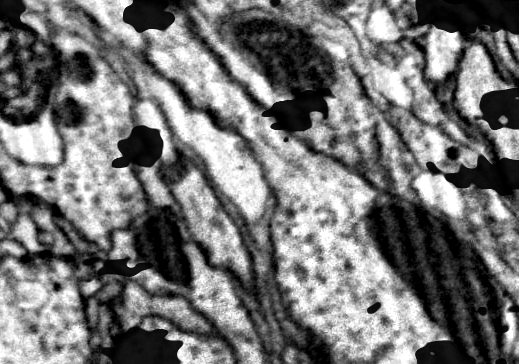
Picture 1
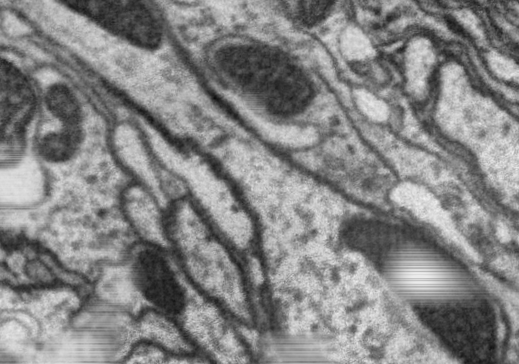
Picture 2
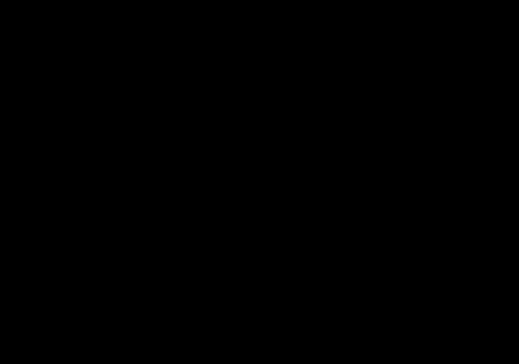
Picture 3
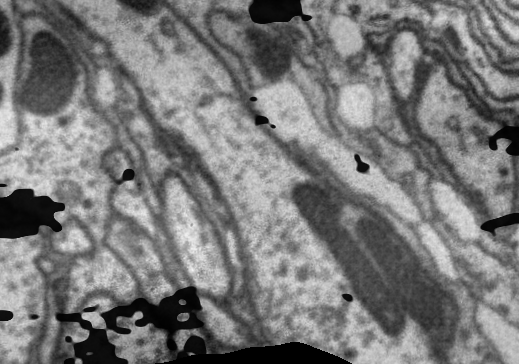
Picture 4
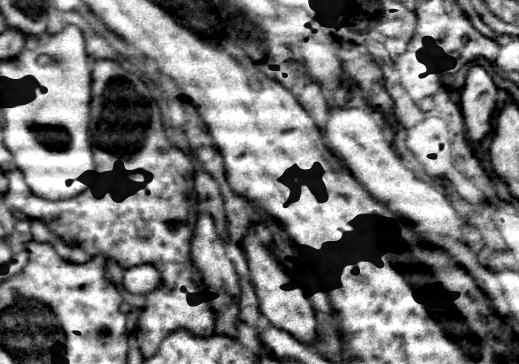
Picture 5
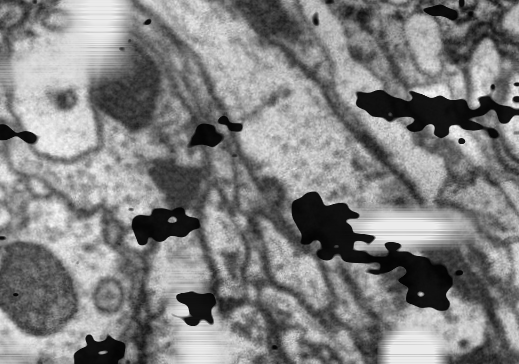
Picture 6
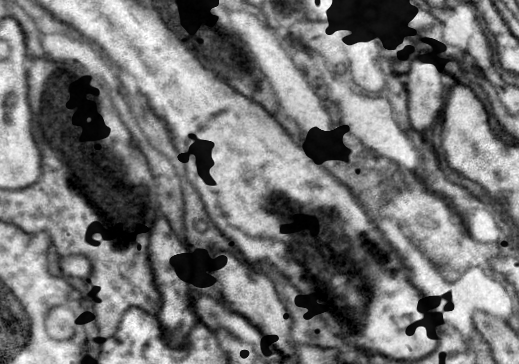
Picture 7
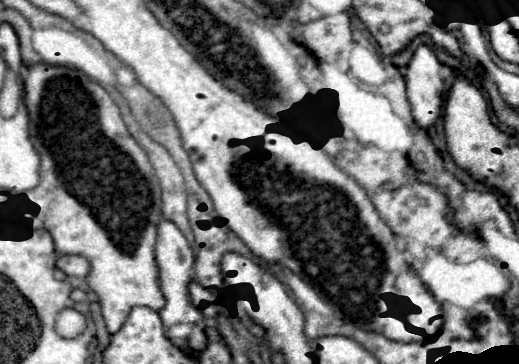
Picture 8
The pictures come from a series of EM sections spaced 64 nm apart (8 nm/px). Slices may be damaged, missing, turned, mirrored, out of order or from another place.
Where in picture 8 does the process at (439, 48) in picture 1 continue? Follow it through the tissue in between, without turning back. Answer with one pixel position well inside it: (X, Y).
(425, 86)

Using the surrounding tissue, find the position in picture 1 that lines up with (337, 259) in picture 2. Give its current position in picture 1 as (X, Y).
(349, 245)

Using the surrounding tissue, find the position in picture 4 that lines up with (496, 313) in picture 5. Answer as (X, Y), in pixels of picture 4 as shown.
(418, 282)

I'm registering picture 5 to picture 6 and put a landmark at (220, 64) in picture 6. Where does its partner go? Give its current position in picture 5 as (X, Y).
(214, 105)

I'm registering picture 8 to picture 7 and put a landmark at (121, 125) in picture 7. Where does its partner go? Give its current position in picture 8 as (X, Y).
(121, 123)

